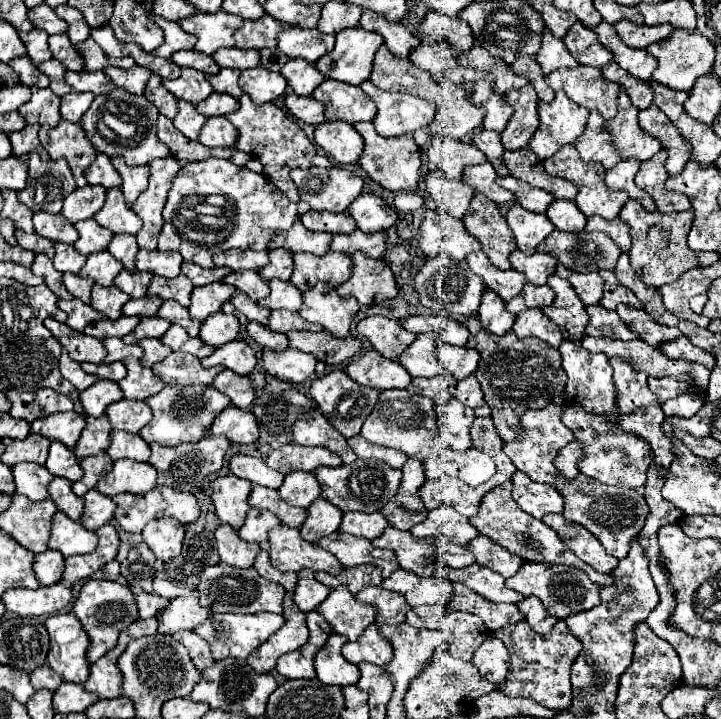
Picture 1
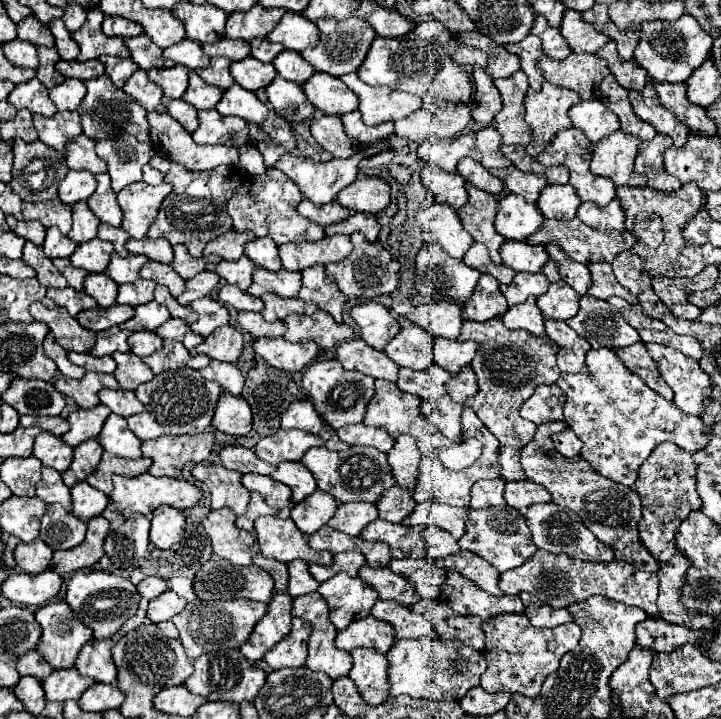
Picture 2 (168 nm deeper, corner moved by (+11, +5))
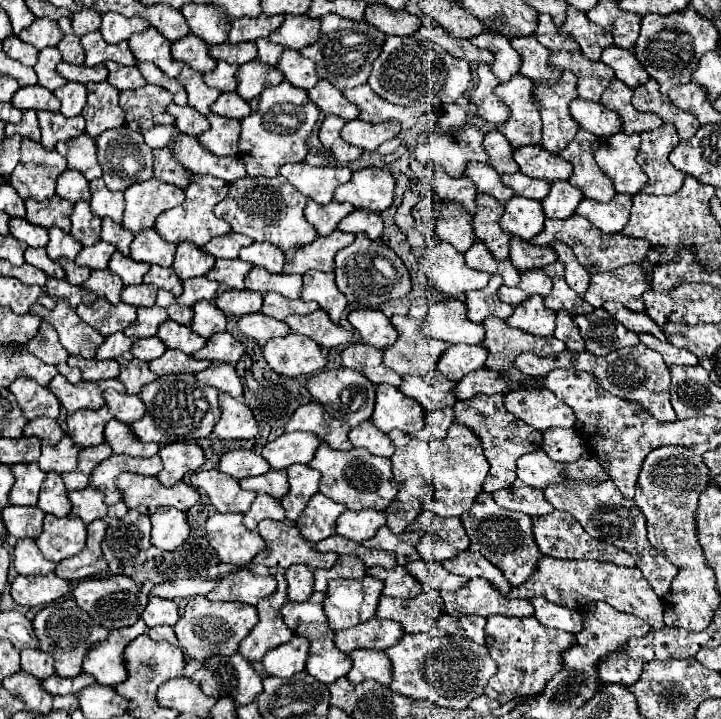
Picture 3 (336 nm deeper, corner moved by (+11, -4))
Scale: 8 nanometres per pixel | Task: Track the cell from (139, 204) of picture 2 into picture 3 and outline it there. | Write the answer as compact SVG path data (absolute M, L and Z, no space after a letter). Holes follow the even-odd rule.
M149 178L141 184L133 184L125 190L125 216L123 226L129 228L133 234L153 228L155 218L181 204L185 200L185 194L181 188L173 184L165 184L157 178Z

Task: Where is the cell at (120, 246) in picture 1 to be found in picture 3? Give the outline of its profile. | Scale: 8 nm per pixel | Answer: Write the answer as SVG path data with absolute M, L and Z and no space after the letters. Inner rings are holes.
M103 218L101 240L111 242L121 254L129 254L129 244L133 240L133 232L129 232L121 224L113 224L113 220L109 220L109 218Z

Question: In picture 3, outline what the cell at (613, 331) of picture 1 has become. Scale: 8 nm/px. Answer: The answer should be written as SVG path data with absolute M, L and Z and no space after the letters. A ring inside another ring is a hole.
M595 308L591 314L575 316L575 324L581 328L585 348L597 356L605 356L607 352L623 346L639 344L639 336L627 330L621 322L613 320L605 308Z

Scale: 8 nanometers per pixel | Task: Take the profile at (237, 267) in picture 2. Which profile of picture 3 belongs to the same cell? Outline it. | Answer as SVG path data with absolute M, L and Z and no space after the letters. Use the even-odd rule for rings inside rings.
M241 258L217 260L215 266L207 272L207 278L215 280L215 282L221 282L221 284L227 284L229 288L241 290L241 288L245 288L243 278L247 276L249 270L251 270L251 264L243 262Z

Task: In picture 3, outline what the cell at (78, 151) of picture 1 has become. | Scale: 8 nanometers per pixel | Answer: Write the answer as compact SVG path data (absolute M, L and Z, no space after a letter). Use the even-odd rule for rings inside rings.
M37 112L41 128L41 144L45 150L55 148L59 140L69 140L85 132L83 116L61 116L59 112Z

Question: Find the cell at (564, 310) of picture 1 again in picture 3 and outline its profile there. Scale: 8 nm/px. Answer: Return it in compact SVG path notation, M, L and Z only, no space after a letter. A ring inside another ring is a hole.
M557 260L549 266L543 268L551 278L553 278L553 290L549 292L549 296L545 298L545 306L553 312L559 312L559 310L567 310L569 314L577 316L577 314L589 314L593 312L595 308L591 304L587 304L575 290L571 290L563 278L563 264Z

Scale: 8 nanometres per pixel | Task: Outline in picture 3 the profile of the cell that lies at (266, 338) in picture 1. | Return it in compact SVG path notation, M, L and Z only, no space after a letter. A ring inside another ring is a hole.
M261 312L257 314L247 314L239 318L239 330L245 336L251 336L259 342L259 346L265 346L271 338L277 336L287 336L291 330L283 320L273 320L271 316L265 316Z

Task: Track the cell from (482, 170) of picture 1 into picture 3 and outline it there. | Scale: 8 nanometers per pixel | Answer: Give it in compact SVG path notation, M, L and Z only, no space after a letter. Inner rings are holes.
M469 162L465 174L473 180L473 184L477 186L479 192L493 196L499 202L507 202L509 198L513 198L513 190L507 188L501 182L501 176L497 174L497 170L491 164L477 164L477 162Z

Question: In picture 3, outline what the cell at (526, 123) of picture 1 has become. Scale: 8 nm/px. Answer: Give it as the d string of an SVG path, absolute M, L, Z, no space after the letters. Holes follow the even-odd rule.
M521 74L495 88L495 94L511 110L511 116L501 126L501 132L513 148L541 144L541 114L537 98L533 96L533 88L535 84L531 80L525 80Z

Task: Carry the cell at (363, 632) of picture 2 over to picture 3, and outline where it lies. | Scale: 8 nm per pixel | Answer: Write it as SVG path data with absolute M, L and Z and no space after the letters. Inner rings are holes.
M371 618L369 622L361 622L353 628L335 632L335 646L345 654L351 654L357 648L387 650L389 646L397 644L401 636L403 636L403 628L397 622Z

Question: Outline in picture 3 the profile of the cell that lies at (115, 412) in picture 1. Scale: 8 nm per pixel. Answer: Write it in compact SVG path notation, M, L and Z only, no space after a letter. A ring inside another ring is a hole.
M107 390L103 396L111 414L125 424L133 424L135 420L141 420L145 414L145 404L139 396L119 394L115 390Z

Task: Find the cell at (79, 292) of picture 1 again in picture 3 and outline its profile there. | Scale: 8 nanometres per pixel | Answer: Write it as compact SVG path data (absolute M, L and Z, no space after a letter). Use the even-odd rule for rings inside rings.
M61 258L59 264L63 266L63 270L65 270L65 274L67 274L67 280L69 280L71 284L75 284L75 286L83 284L83 282L89 278L89 272L91 272L91 270L89 270L89 268L83 268L83 266L77 266L73 260Z

